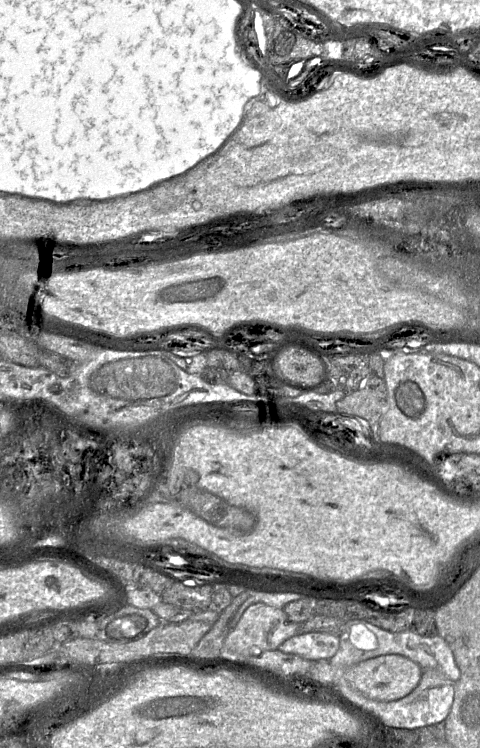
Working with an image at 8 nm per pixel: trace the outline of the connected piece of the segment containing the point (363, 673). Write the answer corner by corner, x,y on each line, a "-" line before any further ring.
386,654
367,659
348,668
344,673
344,678
366,698
388,702
410,694
419,684
422,673
422,668
407,657

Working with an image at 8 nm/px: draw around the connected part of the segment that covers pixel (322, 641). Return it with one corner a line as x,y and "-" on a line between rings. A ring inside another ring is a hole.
308,632
298,633
288,638
277,649
281,652
296,654
306,660
316,662
331,659
337,653
339,643
340,638
337,635

